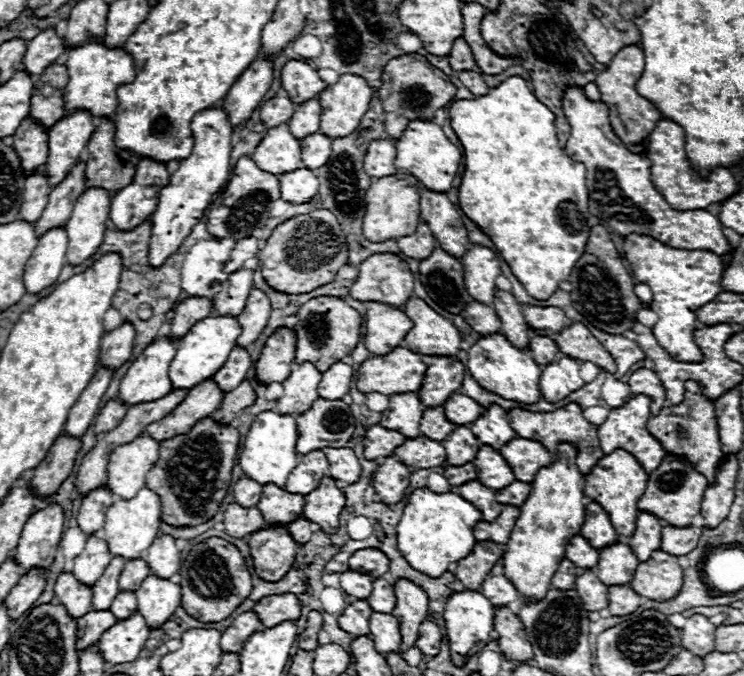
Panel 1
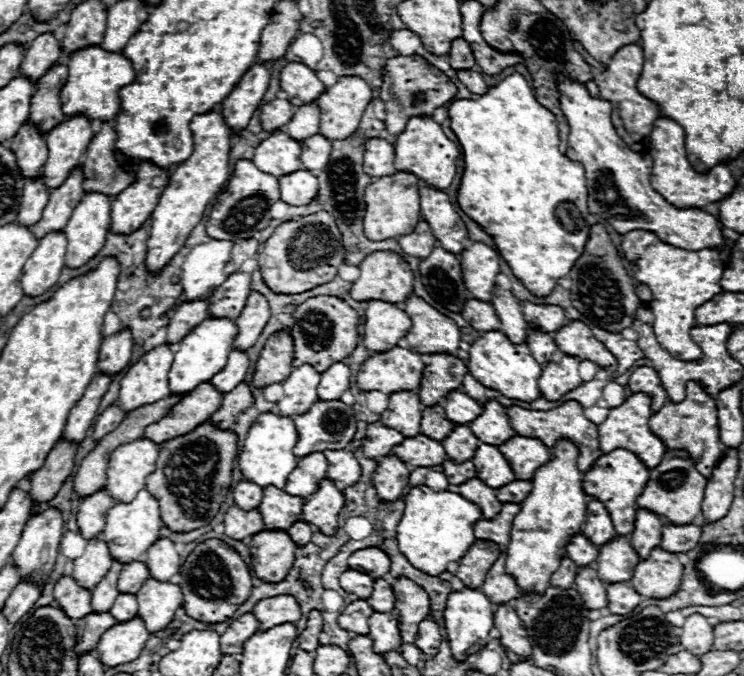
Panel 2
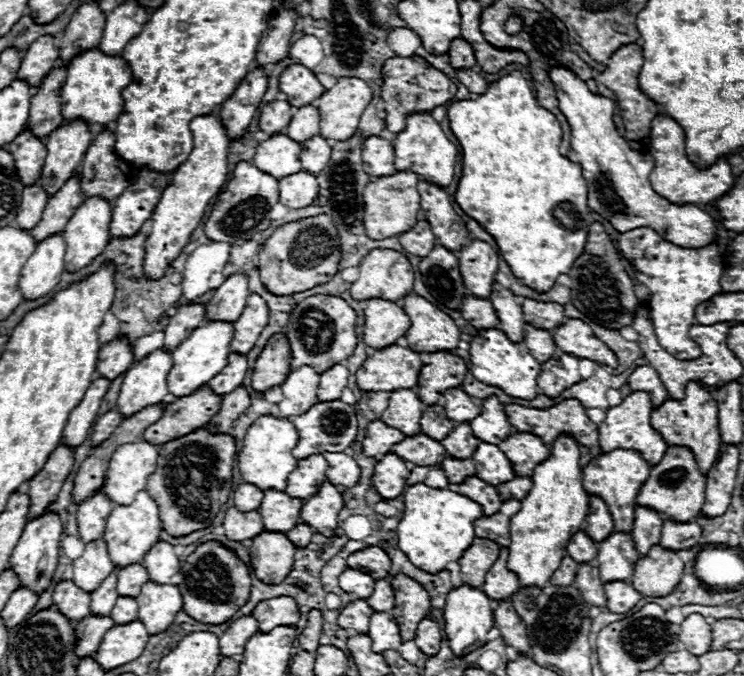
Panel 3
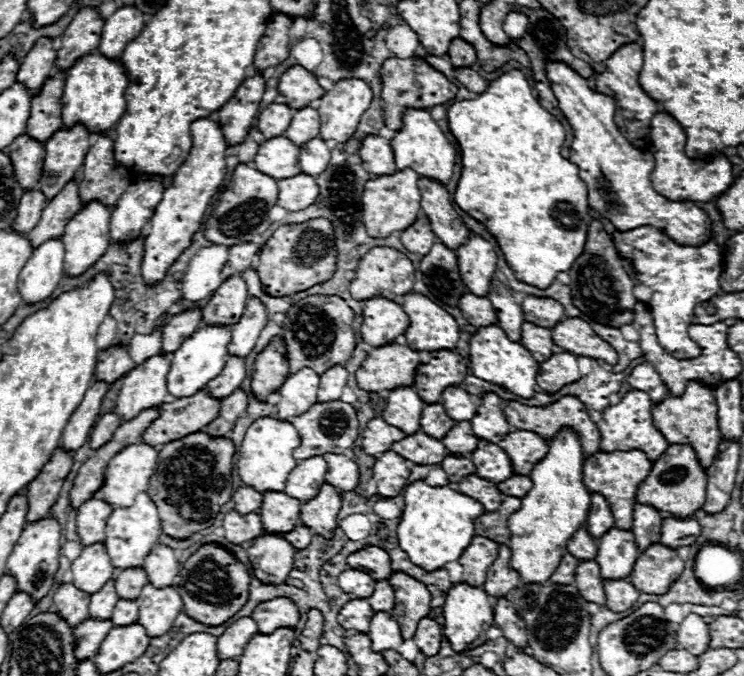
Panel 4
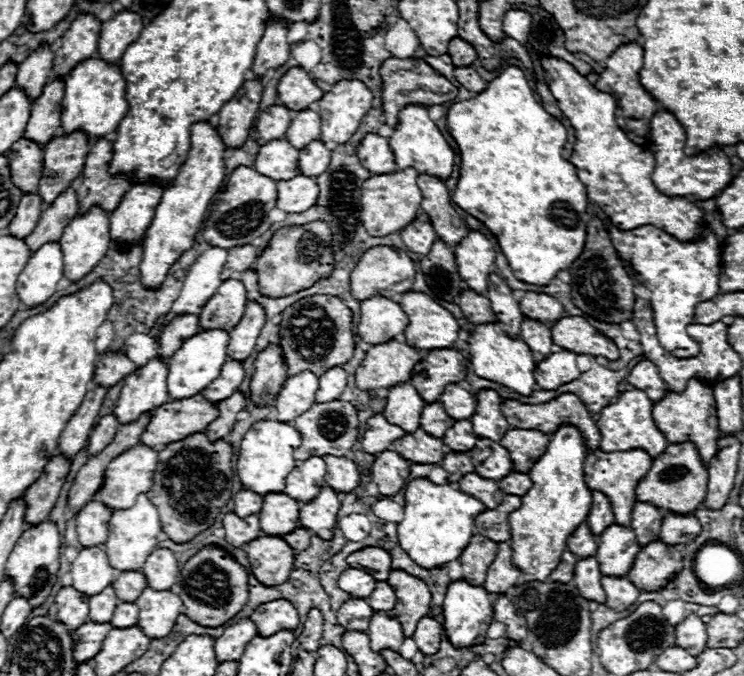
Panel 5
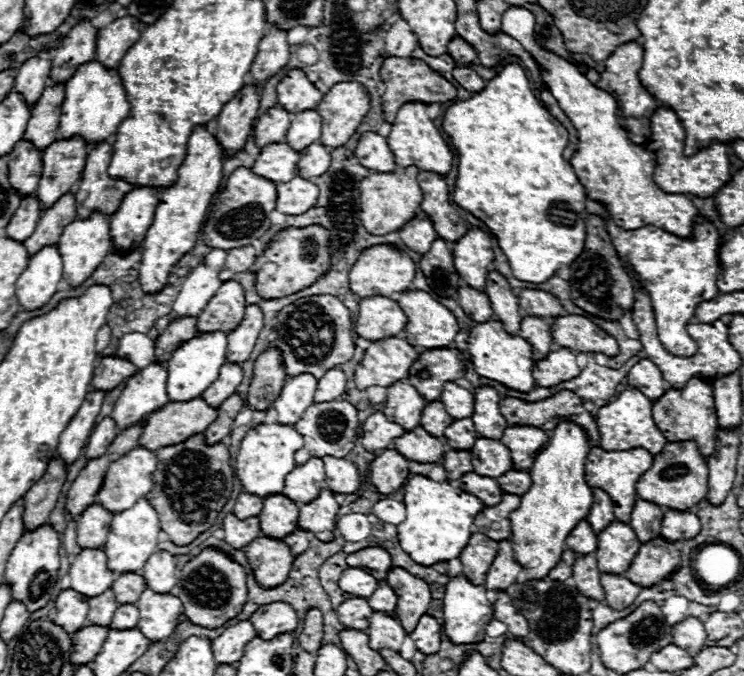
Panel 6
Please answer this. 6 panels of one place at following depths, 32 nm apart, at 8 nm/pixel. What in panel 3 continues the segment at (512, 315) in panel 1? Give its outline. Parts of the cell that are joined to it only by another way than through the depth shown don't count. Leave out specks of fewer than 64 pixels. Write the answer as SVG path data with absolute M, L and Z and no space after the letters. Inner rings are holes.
M498 282L492 284L490 302L496 310L496 316L500 320L500 330L506 332L506 336L514 342L522 342L524 336L524 314L520 304L516 304L512 290L500 286Z

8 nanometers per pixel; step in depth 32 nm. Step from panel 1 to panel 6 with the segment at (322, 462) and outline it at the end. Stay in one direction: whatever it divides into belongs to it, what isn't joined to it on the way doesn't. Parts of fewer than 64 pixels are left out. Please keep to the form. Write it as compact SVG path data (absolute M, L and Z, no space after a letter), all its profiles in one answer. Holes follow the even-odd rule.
M310 458L306 464L296 466L290 476L286 476L284 496L294 500L296 504L308 504L318 498L320 490L324 490L324 462L320 458Z

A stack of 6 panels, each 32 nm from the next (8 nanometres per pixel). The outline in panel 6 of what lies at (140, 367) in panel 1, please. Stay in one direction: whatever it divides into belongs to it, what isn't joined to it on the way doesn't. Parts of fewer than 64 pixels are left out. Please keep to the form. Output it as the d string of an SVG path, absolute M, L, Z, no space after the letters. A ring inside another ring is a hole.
M156 362L126 380L126 386L122 388L122 394L110 414L110 418L118 424L118 430L134 426L138 420L144 420L170 402L166 380L168 372Z

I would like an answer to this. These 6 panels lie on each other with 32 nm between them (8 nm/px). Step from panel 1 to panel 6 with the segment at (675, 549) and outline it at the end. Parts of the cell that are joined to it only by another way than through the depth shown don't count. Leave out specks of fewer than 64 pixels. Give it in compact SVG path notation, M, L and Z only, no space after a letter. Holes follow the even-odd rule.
M668 508L666 516L662 518L662 530L660 534L670 540L676 542L680 538L694 538L700 530L700 520L694 512L686 510L686 512L678 512Z

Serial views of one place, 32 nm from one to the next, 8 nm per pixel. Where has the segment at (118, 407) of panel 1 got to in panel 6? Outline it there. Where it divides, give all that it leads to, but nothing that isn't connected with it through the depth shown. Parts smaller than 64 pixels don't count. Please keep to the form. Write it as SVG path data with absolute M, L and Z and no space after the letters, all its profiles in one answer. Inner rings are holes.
M104 418L104 420L92 430L92 434L90 434L90 438L88 438L88 444L86 444L86 448L84 448L86 460L94 460L94 458L106 454L106 448L112 444L112 440L114 440L116 434L118 434L118 428L116 428L114 420Z

